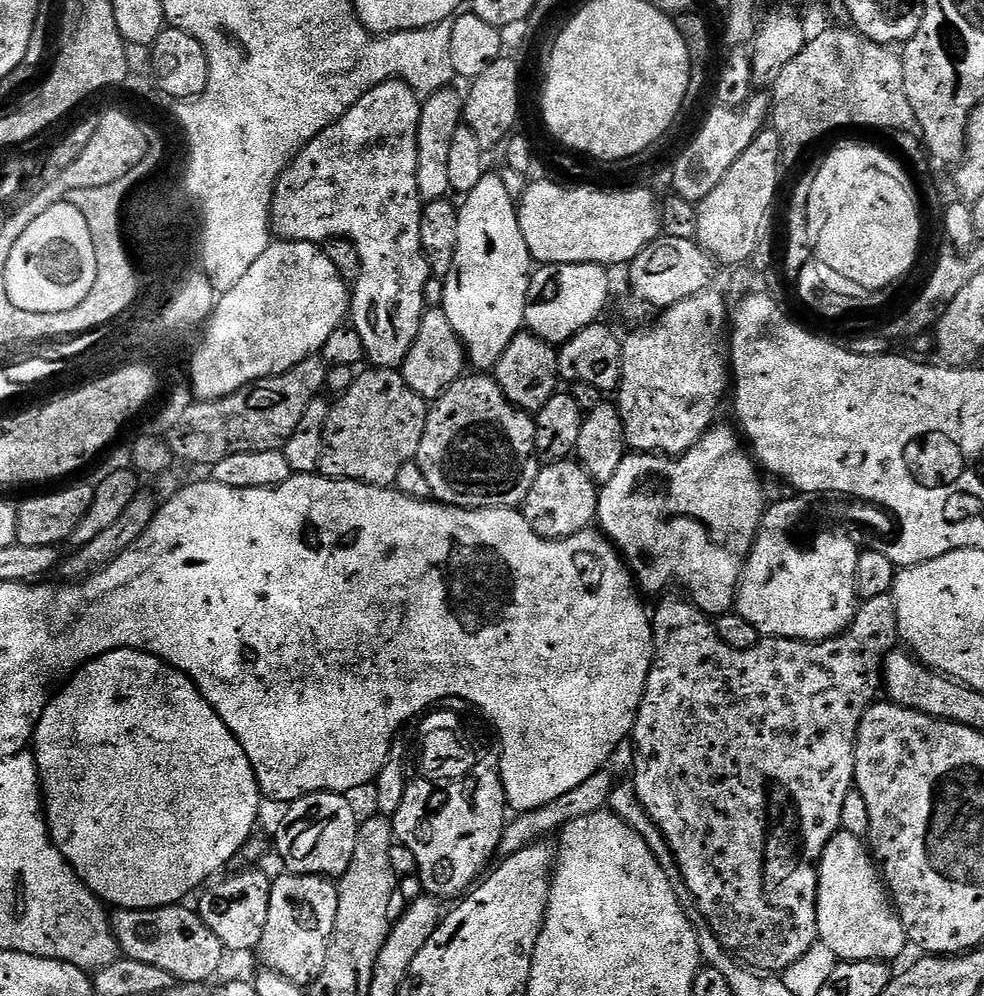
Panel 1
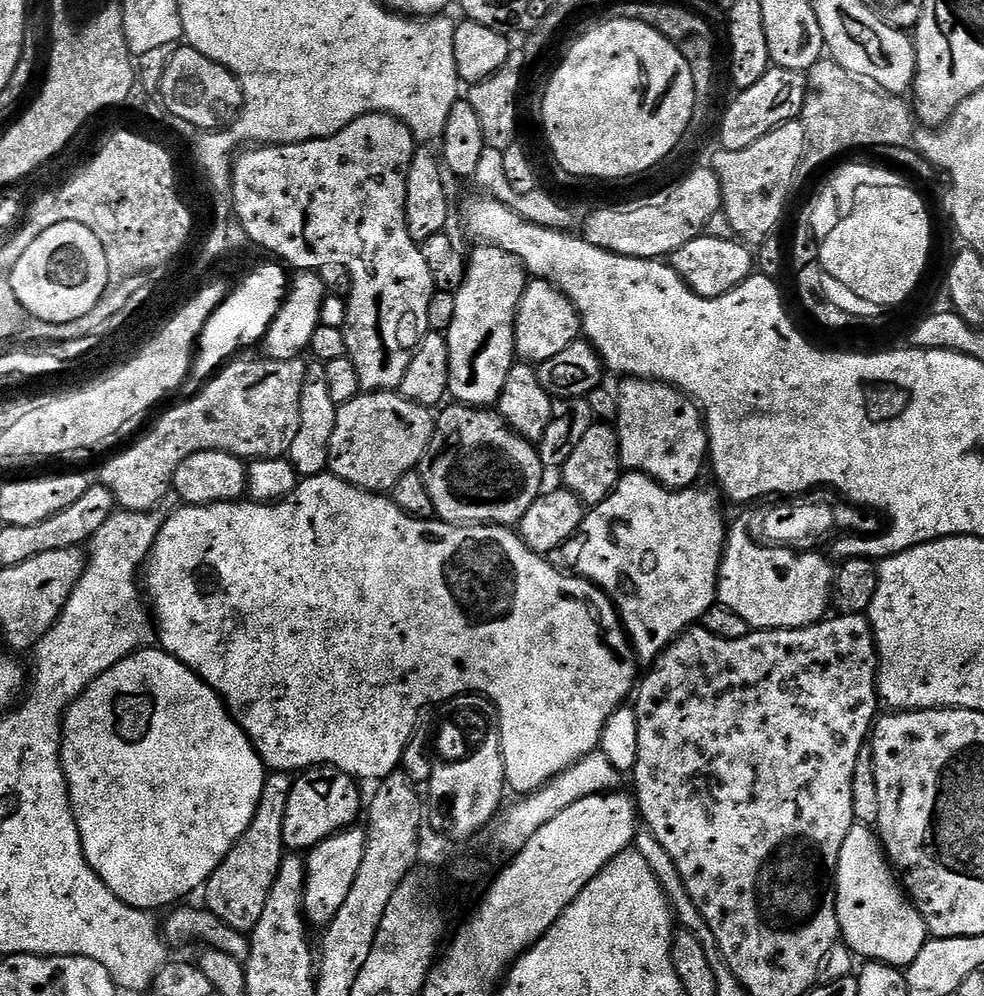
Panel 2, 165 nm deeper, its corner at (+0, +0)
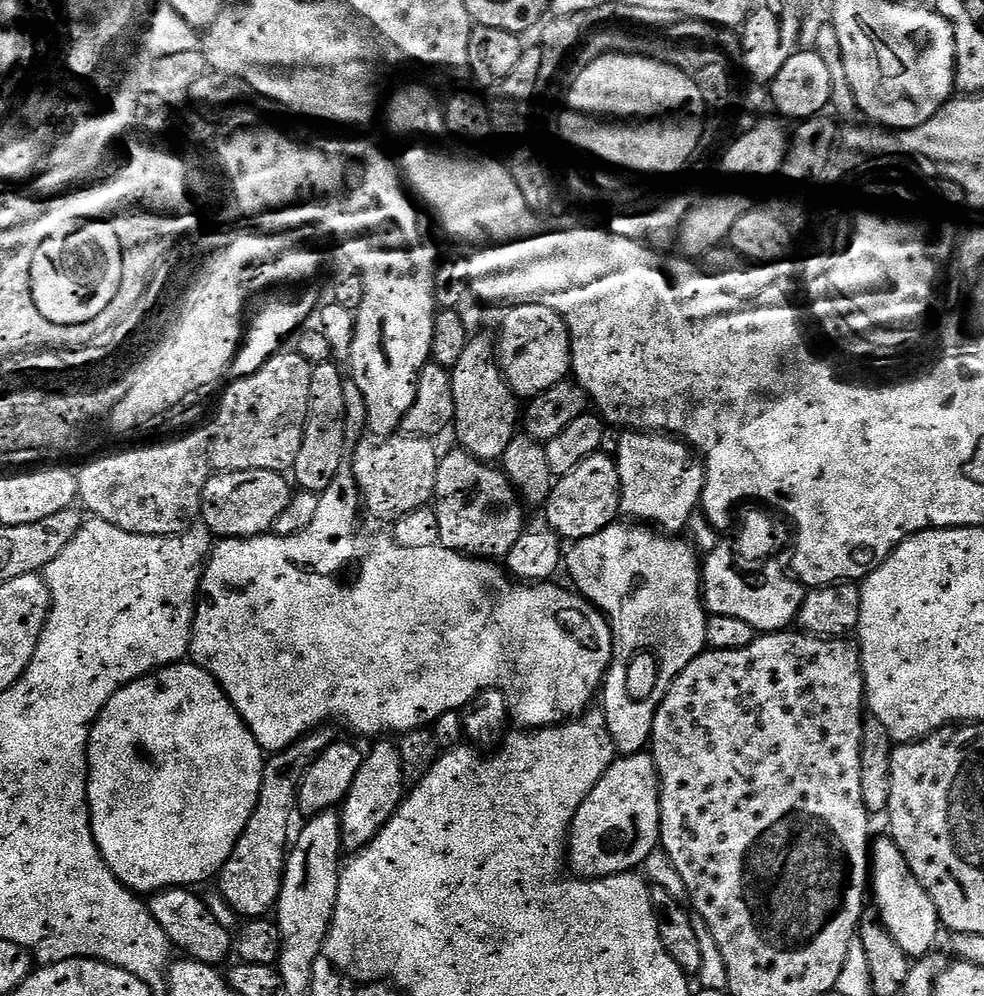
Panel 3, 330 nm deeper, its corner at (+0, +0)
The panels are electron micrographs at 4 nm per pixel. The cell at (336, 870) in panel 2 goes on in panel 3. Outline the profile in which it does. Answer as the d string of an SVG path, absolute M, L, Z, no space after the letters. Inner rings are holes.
M388 742L377 743L380 745L366 752L361 759L360 768L356 772L348 795L344 798L339 818L340 843L345 853L359 854L363 852L377 834L388 825L390 818L400 809L400 804L405 798L406 781L401 749L384 743Z

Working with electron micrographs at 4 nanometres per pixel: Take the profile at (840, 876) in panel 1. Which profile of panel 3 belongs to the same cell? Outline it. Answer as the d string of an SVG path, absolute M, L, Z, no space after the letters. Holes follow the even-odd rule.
M884 838L877 845L876 843L870 850L870 896L876 899L876 908L880 911L878 917L885 933L890 937L892 943L904 952L909 958L924 958L928 951L936 944L936 935L942 932L940 918L936 914L936 907L930 898L924 892L916 880L913 880L907 864L904 862L904 856L897 850L896 843L890 838Z

